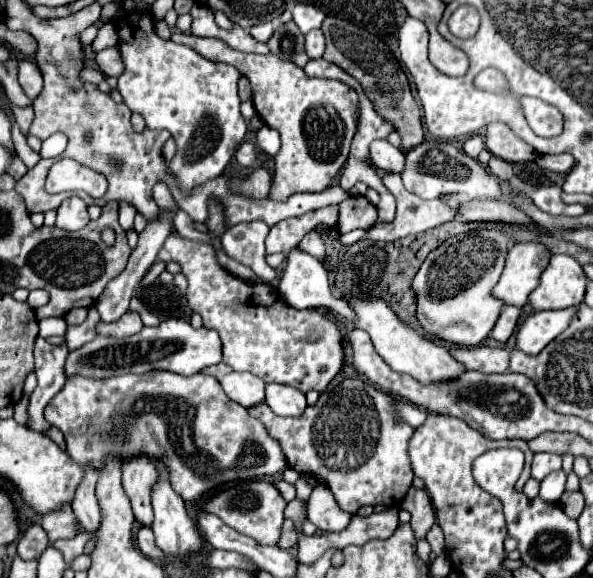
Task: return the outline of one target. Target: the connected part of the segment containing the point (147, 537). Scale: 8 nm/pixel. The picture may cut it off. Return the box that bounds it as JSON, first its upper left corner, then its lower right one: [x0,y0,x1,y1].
[137,526,167,560]

